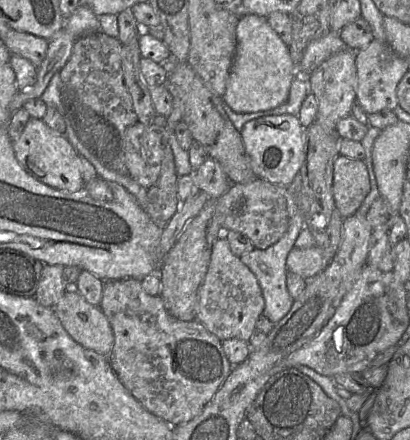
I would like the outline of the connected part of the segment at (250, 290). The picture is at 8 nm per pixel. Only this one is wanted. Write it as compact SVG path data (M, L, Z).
M223 230L213 243L208 269L199 288L196 319L220 341L232 338L248 341L263 313L264 298L256 276L232 253L222 233Z

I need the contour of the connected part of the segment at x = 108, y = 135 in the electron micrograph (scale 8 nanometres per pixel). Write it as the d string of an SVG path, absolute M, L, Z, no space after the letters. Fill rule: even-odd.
M97 31L77 38L71 55L66 64L60 69L60 98L61 111L66 127L72 127L77 138L98 161L105 167L120 174L127 175L125 162L124 136L126 129L138 121L133 109L131 96L126 88L122 70L122 46L117 39L104 32Z

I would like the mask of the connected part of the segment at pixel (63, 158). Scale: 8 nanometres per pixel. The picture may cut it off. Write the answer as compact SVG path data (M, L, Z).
M30 117L20 137L12 142L12 147L21 167L35 179L71 193L83 190L85 184L79 169L78 153L64 134L49 128L42 119Z

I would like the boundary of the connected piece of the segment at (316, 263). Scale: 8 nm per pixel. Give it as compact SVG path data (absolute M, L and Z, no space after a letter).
M317 245L293 247L287 255L286 266L289 271L306 279L320 273L331 260Z

